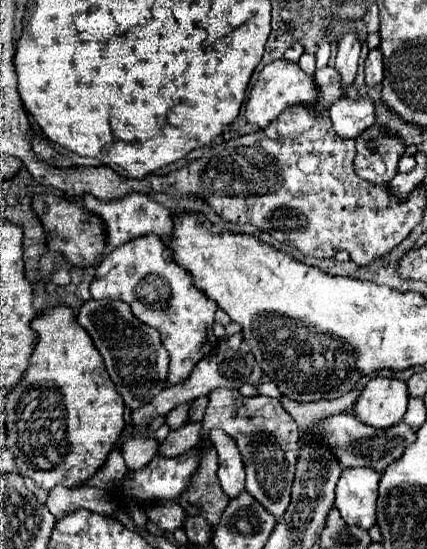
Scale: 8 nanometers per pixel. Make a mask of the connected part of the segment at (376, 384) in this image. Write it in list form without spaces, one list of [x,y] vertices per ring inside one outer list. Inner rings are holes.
[[[375,377],[363,389],[355,405],[355,415],[359,421],[371,427],[387,429],[403,419],[407,403],[409,395],[405,381]]]

